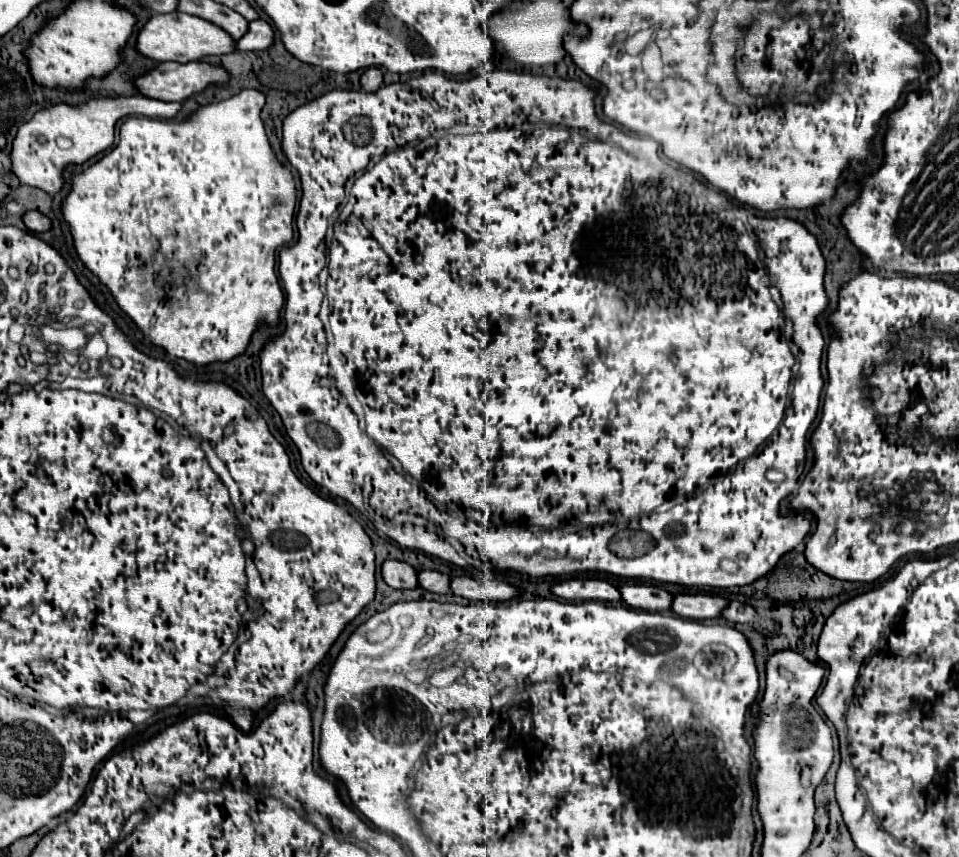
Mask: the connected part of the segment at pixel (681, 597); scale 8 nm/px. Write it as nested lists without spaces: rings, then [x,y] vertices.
[[[676,594],[672,602],[672,610],[678,616],[690,620],[710,620],[710,618],[718,618],[728,604],[730,604],[728,598],[714,594]]]

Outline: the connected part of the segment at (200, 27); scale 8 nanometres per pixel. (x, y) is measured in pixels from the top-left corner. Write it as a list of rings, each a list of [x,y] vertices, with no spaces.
[[[156,14],[138,34],[138,52],[144,56],[158,60],[158,62],[192,62],[200,60],[204,56],[224,56],[234,52],[234,38],[226,34],[226,30],[218,30],[212,22],[206,22],[204,18],[194,18],[190,14]]]

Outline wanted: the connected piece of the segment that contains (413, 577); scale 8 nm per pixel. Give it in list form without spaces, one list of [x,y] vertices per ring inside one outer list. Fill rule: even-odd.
[[[386,560],[382,564],[382,578],[392,588],[416,588],[418,586],[416,568],[400,560]]]

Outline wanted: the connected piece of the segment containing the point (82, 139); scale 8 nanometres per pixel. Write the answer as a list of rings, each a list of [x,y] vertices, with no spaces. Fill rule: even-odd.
[[[132,96],[132,98],[106,98],[106,100],[90,100],[88,104],[80,106],[68,106],[68,104],[56,104],[46,110],[40,110],[34,114],[34,118],[18,128],[16,140],[14,140],[14,150],[12,150],[12,170],[20,178],[22,184],[40,188],[48,194],[56,194],[64,188],[64,168],[66,166],[80,166],[100,154],[102,150],[108,150],[114,144],[114,134],[116,134],[116,122],[126,116],[150,116],[150,118],[176,118],[178,112],[182,110],[180,102],[162,102],[146,96]]]

